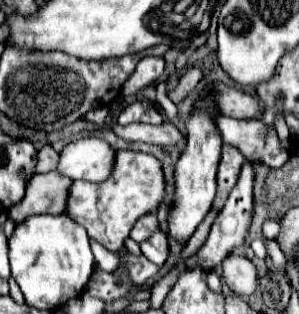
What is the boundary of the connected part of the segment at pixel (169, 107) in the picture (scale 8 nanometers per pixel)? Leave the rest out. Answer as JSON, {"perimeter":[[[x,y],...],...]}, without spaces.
{"perimeter":[[[160,82],[156,85],[157,103],[164,111],[167,120],[172,122],[178,115],[178,109],[177,106],[167,98],[167,91],[165,89],[167,89],[165,82]]]}

